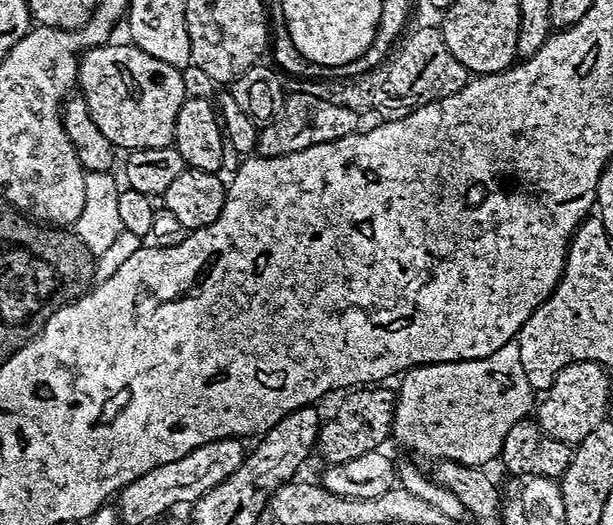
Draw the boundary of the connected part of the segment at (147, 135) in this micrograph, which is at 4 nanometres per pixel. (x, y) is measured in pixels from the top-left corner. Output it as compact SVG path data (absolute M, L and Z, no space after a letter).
M116 42L87 48L79 56L78 91L84 96L90 117L94 117L94 125L102 129L113 148L124 147L125 152L173 146L178 109L182 109L186 98L185 72L150 57L131 42Z

